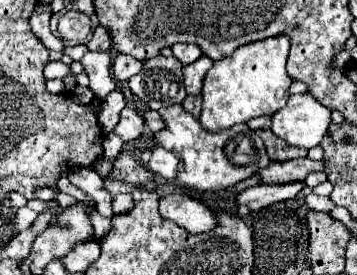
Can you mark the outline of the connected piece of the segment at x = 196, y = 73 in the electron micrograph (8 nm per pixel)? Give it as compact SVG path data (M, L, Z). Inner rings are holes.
M201 56L199 60L195 60L193 64L183 66L183 76L185 76L185 90L187 94L201 94L201 84L203 84L203 76L207 74L207 70L213 66L213 60L207 56Z

